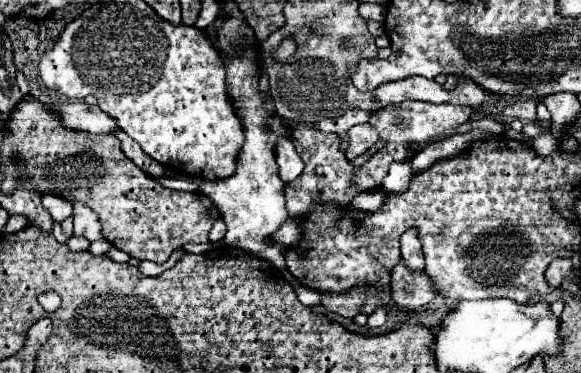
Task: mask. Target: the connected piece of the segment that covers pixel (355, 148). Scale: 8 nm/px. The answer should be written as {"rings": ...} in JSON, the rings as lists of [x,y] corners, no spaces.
{"rings":[[[368,123],[354,125],[348,131],[348,137],[350,137],[350,143],[348,143],[348,149],[346,149],[346,157],[358,157],[358,155],[366,153],[368,147],[372,147],[378,139],[376,131]]]}

